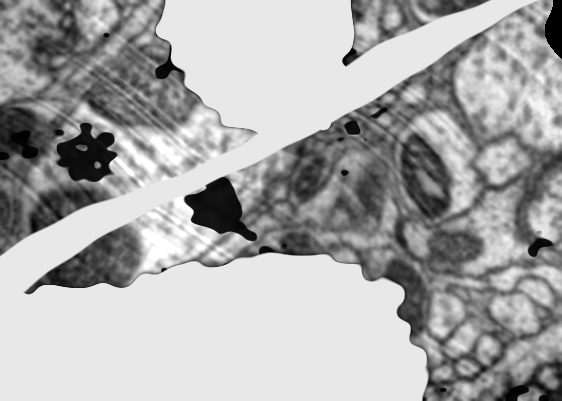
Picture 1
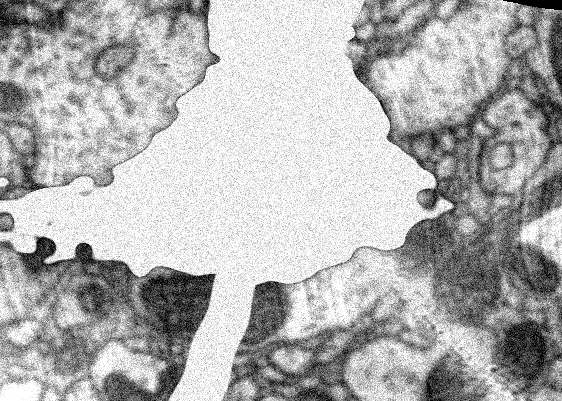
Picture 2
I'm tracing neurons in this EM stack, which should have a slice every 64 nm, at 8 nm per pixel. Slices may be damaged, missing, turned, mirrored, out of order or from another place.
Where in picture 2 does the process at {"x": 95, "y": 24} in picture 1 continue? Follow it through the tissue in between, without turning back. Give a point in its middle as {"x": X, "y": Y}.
{"x": 191, "y": 43}

